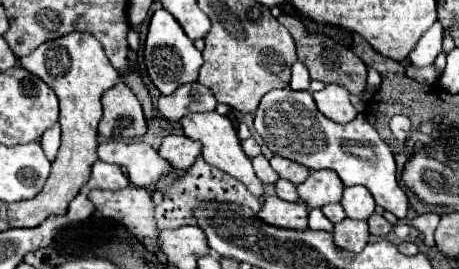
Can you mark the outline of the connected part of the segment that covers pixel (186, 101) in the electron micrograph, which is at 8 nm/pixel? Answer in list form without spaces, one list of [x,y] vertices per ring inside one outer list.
[[[200,82],[182,84],[176,92],[158,98],[158,110],[164,118],[178,122],[182,116],[190,112],[210,112],[216,108],[216,98],[210,88]]]

